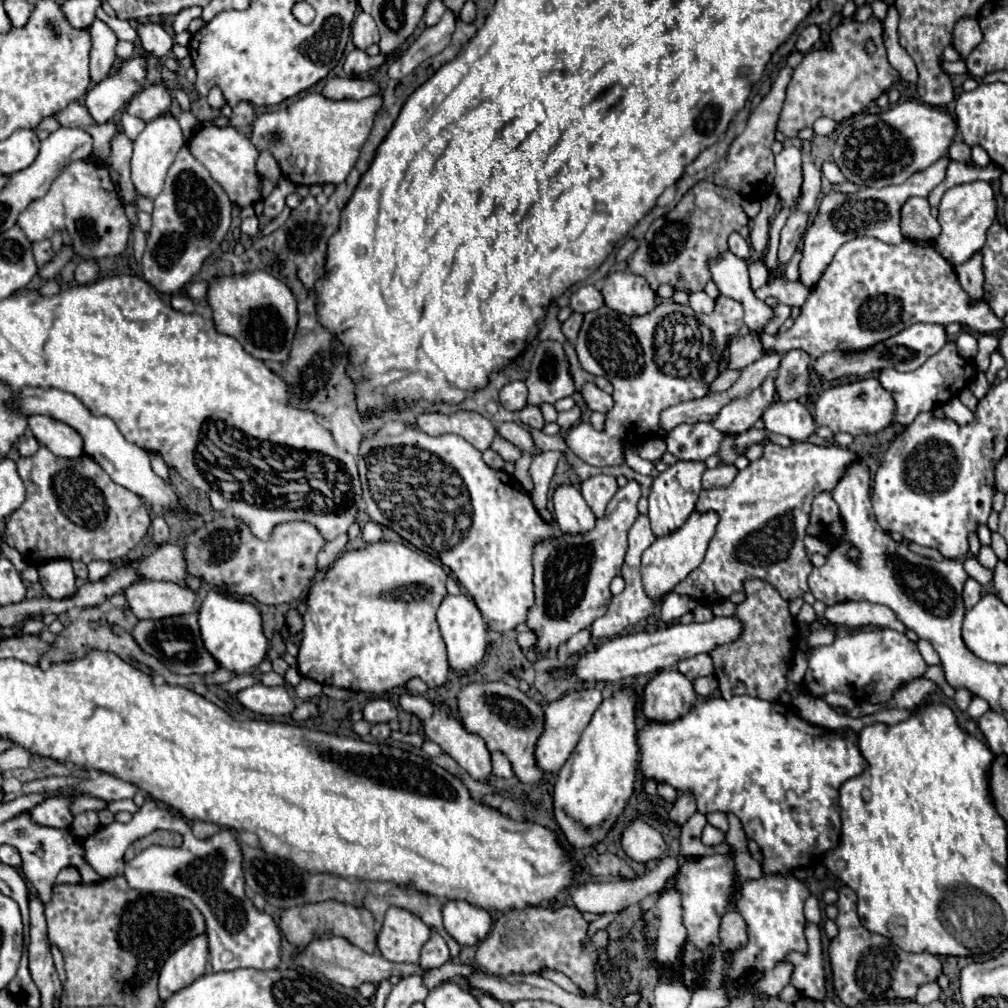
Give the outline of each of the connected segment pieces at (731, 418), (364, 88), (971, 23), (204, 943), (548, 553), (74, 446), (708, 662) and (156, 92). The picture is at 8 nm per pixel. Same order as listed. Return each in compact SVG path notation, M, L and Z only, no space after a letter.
M772 375L764 381L760 389L754 389L748 397L734 399L720 409L712 425L728 435L740 435L754 427L754 423L762 417L764 409L774 401L774 385Z
M334 77L334 79L328 79L324 89L322 89L322 95L326 99L332 99L332 101L338 101L338 99L364 99L364 97L370 97L378 93L378 85L374 85L372 81L364 81L364 79L340 79L340 77Z
M960 19L954 29L954 47L962 59L982 41L982 31L976 19Z
M206 935L194 937L188 945L182 945L160 969L160 999L166 1001L180 989L204 975L208 963L208 939Z
M628 481L616 491L606 507L606 515L596 521L596 527L582 535L562 535L552 541L538 543L534 549L534 593L536 603L528 613L526 625L538 637L540 651L554 651L580 629L602 617L610 605L610 581L620 575L628 549L628 529L638 517L636 503L640 499L640 483Z
M44 415L28 417L28 425L30 425L34 437L38 439L38 443L48 447L58 457L74 459L84 453L82 437L70 425L56 421L52 417L44 417Z
M694 655L690 659L684 659L678 663L678 671L682 675L686 675L690 681L698 679L698 677L708 677L714 673L712 669L712 659L708 655Z
M148 85L138 95L132 97L132 101L126 107L126 113L150 121L158 117L160 113L168 113L172 107L172 97L164 85Z

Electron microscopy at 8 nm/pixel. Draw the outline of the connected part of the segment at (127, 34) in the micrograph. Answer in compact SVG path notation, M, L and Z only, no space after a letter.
M102 9L96 11L96 17L102 19L104 23L108 23L110 29L116 33L118 39L124 39L124 41L138 41L138 33L128 25L128 21L120 21L118 17L108 17Z

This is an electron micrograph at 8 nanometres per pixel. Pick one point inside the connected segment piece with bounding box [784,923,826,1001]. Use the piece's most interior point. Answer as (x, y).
(808, 974)

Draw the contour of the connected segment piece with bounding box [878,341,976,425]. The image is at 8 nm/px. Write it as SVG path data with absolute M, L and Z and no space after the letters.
M948 341L944 349L940 349L936 355L932 355L924 365L910 373L900 373L896 369L880 369L878 381L882 387L894 397L896 411L894 411L894 423L898 425L910 425L922 411L934 411L938 405L944 405L952 397L956 397L976 375L976 367L972 361L962 359L956 343Z

